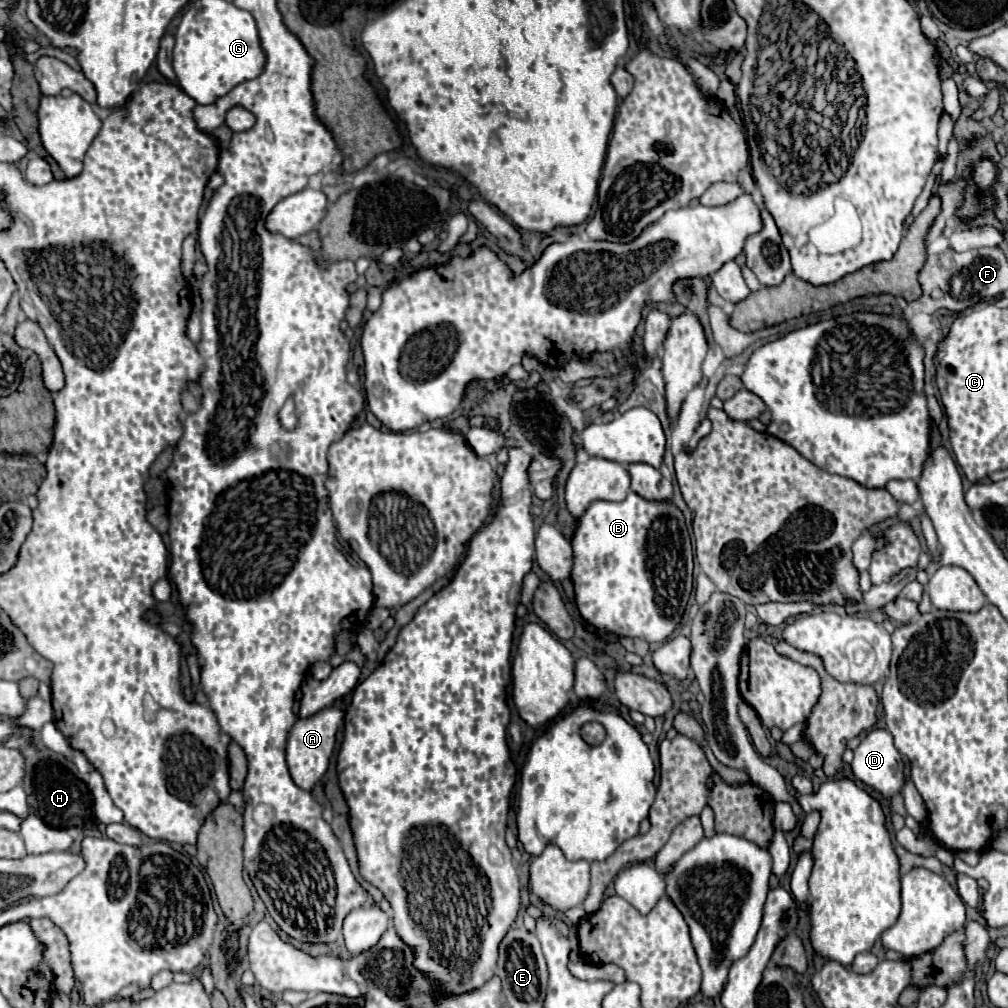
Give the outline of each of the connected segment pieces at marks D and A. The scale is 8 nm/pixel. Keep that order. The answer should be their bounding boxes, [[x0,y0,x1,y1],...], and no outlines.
[[852,729,902,797],[286,707,344,791]]

